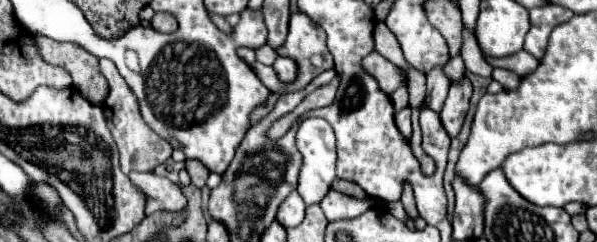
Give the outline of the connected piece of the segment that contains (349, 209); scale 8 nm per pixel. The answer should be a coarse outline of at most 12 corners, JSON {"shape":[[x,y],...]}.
{"shape":[[329,190],[321,200],[327,220],[355,218],[369,210],[371,198],[359,200]]}

